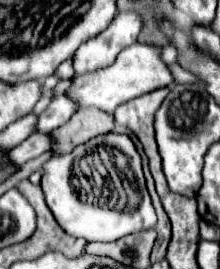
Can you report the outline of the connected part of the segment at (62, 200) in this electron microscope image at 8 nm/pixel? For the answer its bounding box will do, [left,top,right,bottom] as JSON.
[42,134,156,242]

